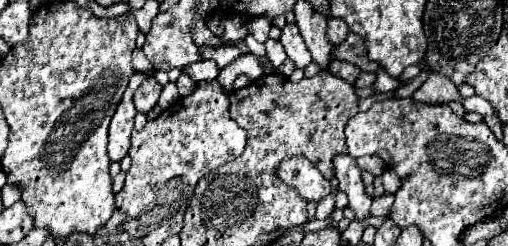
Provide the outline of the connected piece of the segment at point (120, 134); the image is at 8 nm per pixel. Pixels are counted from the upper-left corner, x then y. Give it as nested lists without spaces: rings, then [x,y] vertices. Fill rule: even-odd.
[[[135,72],[129,80],[129,86],[113,114],[113,120],[109,124],[109,158],[111,162],[119,162],[125,154],[127,154],[127,148],[129,148],[129,136],[131,136],[131,130],[133,130],[133,118],[137,114],[137,110],[133,108],[133,92],[137,86],[141,86],[145,80],[151,80],[153,78],[153,72]]]

